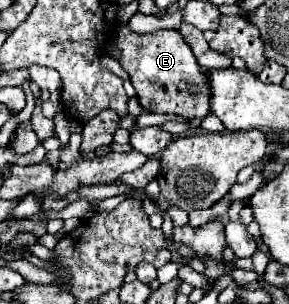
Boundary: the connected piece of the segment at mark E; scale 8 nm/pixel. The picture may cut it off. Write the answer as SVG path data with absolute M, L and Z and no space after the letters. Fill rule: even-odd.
M121 23L117 28L115 43L122 52L120 64L128 72L130 82L136 88L136 98L144 110L178 114L184 118L204 118L210 114L210 84L178 30L138 34L127 23Z

